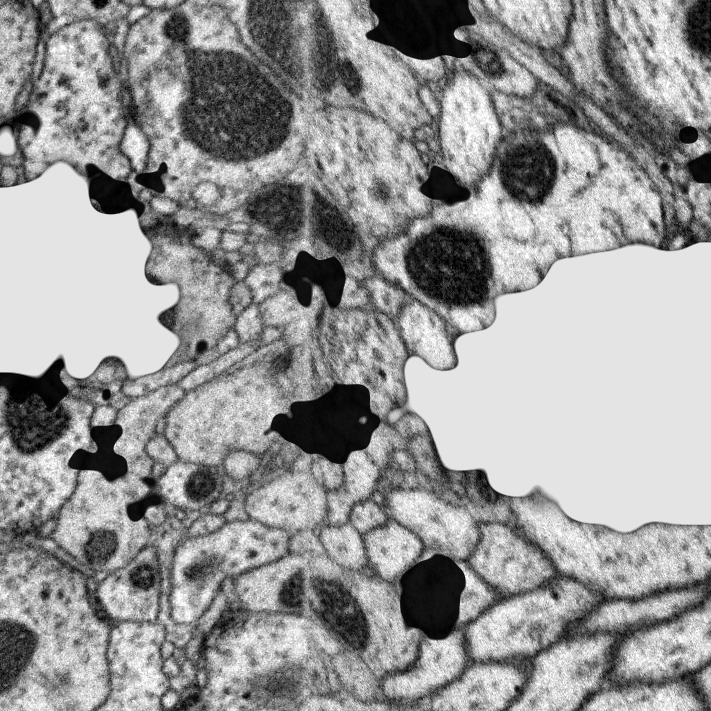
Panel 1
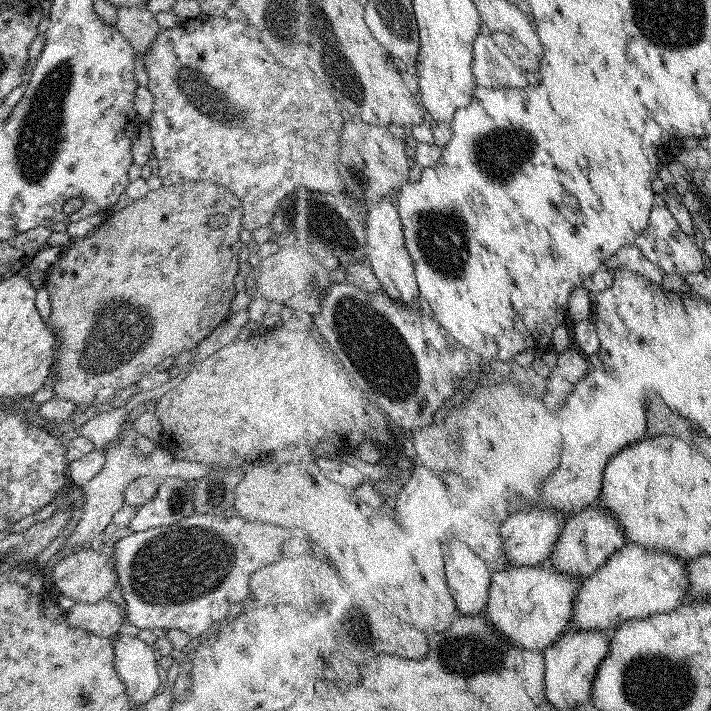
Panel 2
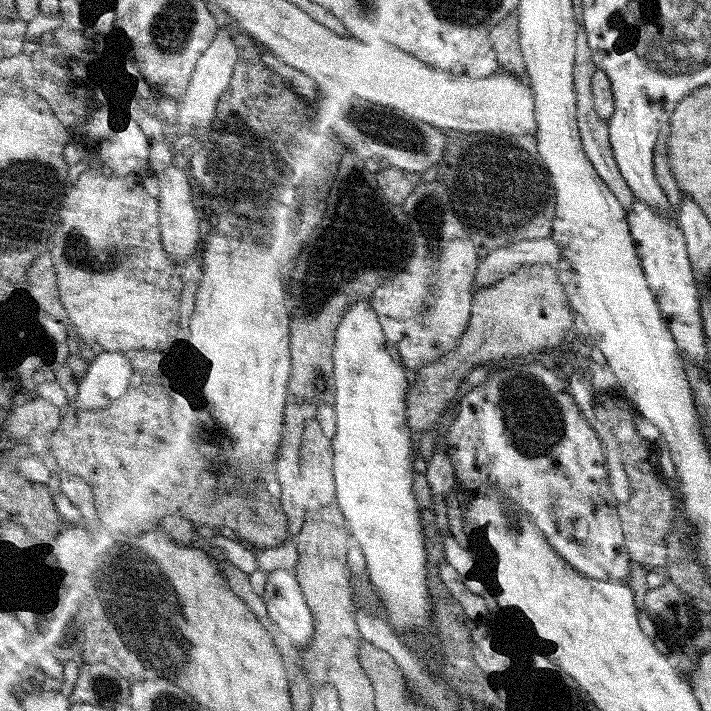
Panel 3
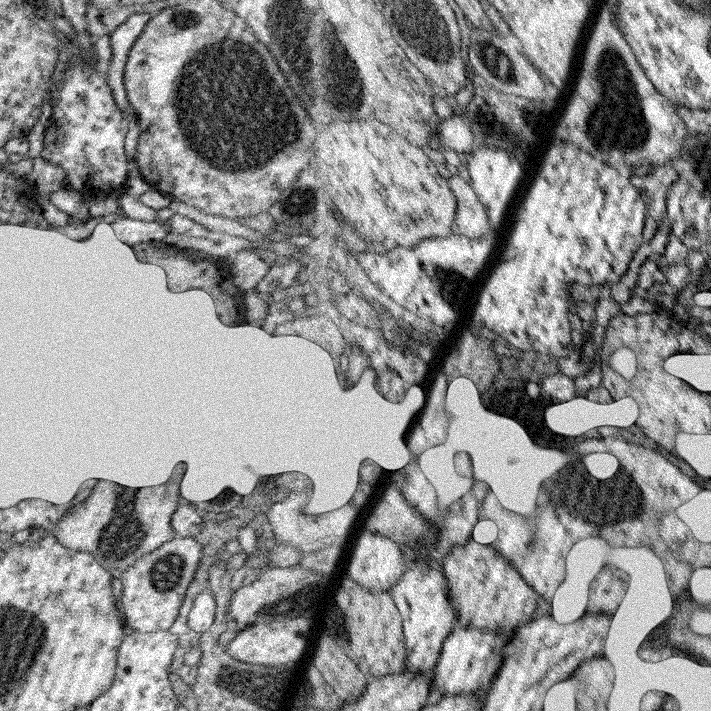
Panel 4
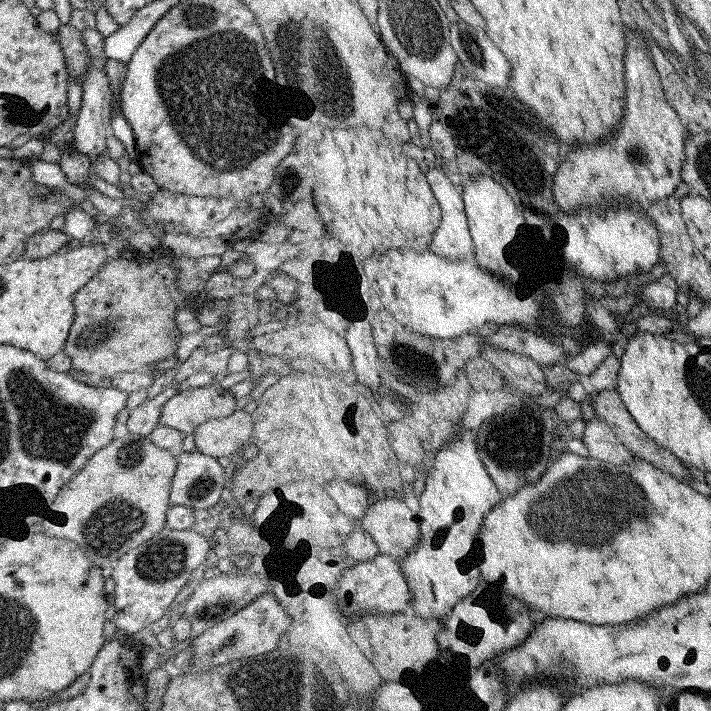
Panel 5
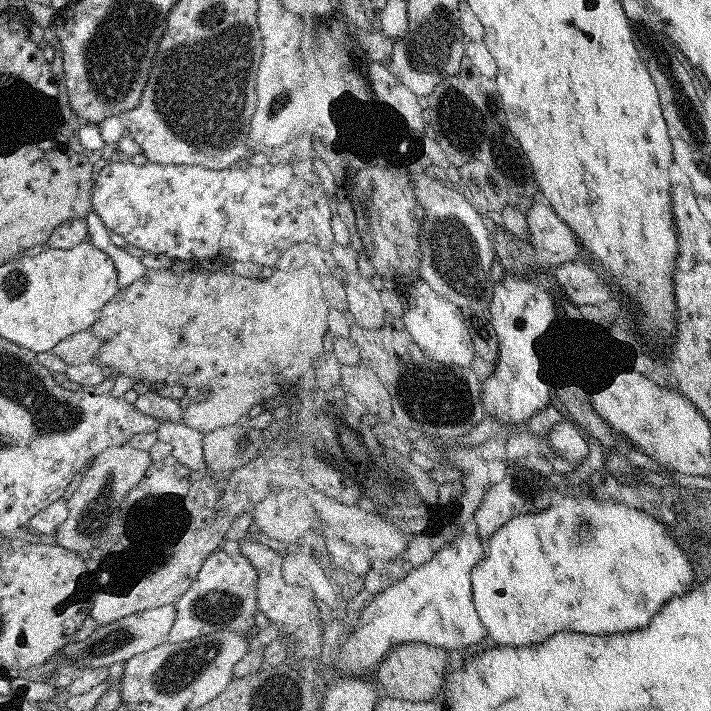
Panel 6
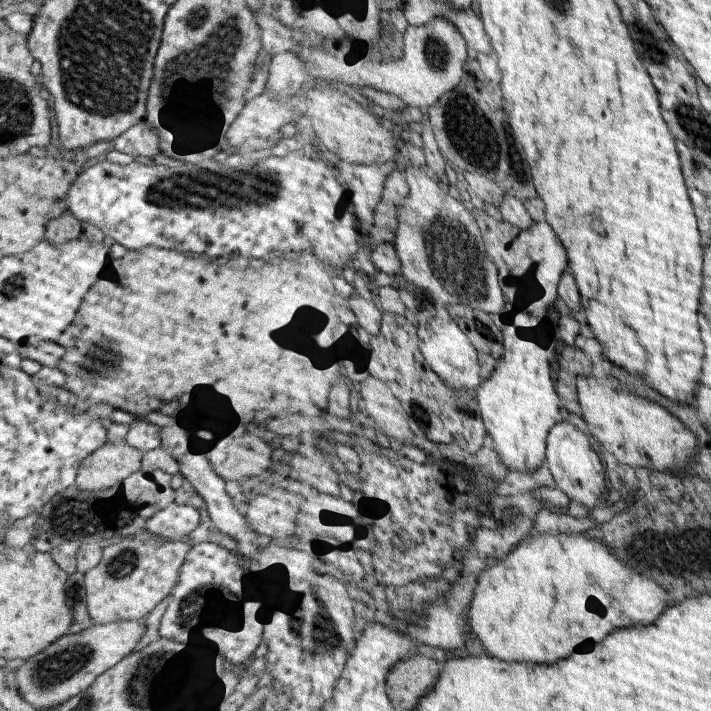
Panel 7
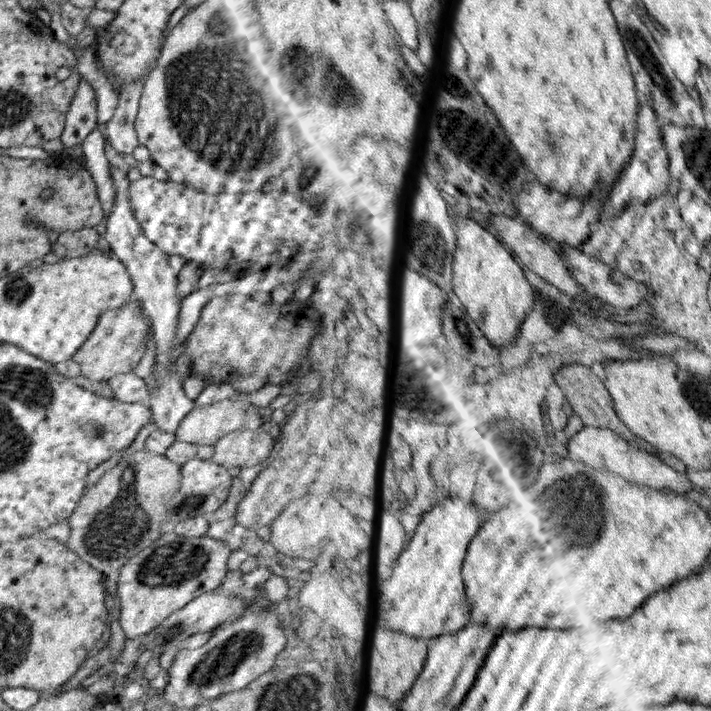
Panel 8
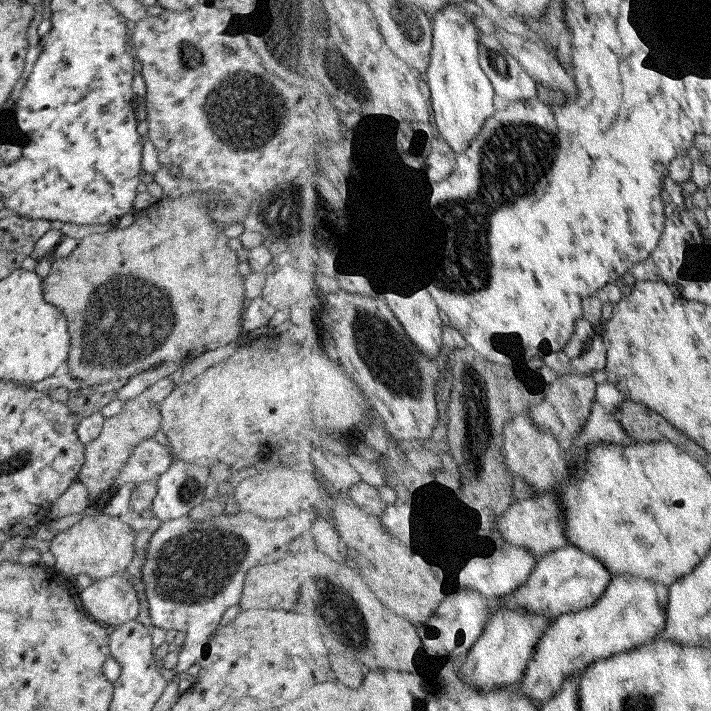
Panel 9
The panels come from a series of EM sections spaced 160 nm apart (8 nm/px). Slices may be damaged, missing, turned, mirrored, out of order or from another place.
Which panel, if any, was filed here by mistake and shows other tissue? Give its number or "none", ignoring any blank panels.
3

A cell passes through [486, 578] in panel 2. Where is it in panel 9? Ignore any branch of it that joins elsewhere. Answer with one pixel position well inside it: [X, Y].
[461, 619]

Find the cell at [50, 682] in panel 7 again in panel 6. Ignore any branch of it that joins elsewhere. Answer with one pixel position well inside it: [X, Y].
[119, 642]

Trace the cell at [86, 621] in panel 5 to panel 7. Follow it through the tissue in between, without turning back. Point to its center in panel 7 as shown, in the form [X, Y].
[11, 604]

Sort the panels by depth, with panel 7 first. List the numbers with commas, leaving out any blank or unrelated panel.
7, 6, 8, 5, 4, 1, 9, 2

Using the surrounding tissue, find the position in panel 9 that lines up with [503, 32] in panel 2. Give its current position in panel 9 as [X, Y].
[508, 29]

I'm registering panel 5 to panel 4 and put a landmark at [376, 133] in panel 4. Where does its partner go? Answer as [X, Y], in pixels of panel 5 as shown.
[362, 127]

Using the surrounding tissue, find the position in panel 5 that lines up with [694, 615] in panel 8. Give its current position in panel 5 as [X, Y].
[705, 623]

